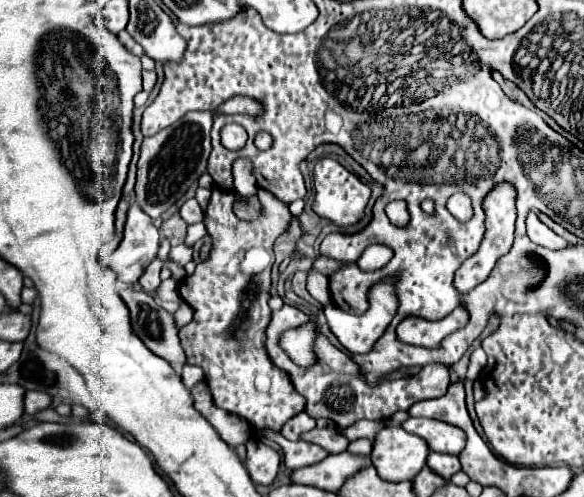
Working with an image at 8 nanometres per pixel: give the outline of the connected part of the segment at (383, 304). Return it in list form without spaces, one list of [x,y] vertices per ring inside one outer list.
[[[380,282],[380,284],[376,284],[372,288],[372,292],[370,292],[370,308],[362,316],[342,312],[342,308],[338,308],[334,302],[324,306],[324,314],[326,314],[326,320],[328,320],[328,326],[330,326],[332,334],[340,340],[340,344],[348,352],[366,354],[366,352],[372,350],[376,340],[382,336],[382,332],[386,330],[386,326],[394,318],[394,314],[396,314],[396,294],[394,294],[394,288],[392,288],[390,282]]]

